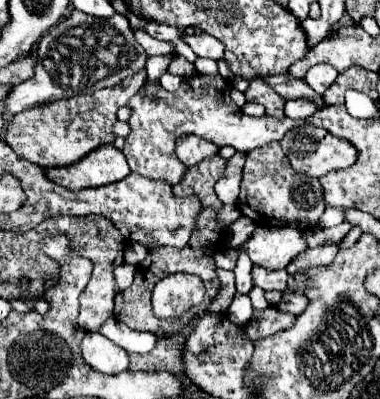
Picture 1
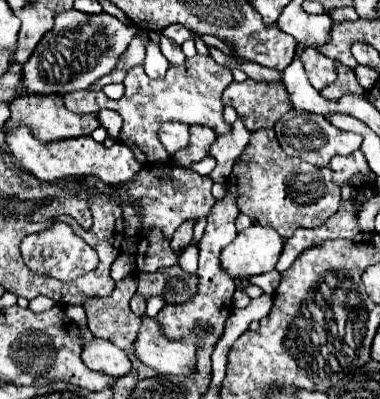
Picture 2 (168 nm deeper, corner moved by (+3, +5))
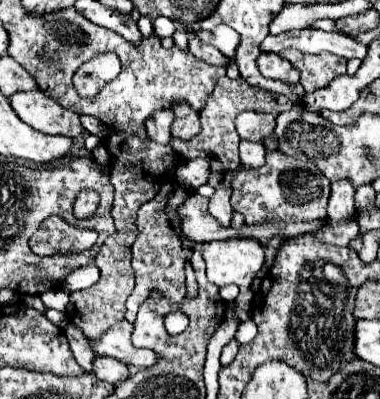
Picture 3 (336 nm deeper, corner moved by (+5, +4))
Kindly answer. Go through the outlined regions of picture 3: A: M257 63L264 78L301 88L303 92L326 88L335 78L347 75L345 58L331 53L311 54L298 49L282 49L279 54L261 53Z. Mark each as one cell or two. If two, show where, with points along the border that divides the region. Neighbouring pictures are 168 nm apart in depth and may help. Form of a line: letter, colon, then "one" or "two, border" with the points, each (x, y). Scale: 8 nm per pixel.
A: two, border (278, 55), (298, 70), (300, 74), (300, 87)

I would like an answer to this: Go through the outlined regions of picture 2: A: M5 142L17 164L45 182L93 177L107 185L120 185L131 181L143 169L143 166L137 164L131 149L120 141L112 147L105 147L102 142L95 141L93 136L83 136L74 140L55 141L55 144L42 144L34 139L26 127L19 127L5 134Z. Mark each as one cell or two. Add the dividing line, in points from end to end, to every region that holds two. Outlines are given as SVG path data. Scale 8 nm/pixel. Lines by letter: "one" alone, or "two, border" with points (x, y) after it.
A: one

